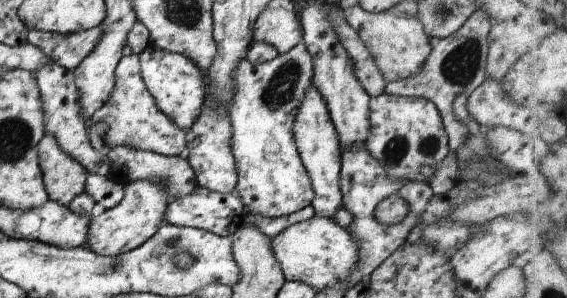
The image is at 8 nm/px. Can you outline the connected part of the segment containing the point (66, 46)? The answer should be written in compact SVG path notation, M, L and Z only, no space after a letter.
M101 26L66 35L28 31L28 43L41 48L51 62L73 70L93 50L101 35Z

